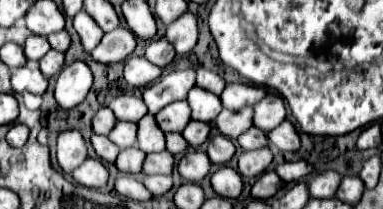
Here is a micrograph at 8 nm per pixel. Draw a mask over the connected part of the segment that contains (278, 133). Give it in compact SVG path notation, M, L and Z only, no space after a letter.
M283 121L281 125L277 125L273 131L267 133L267 137L269 137L271 149L277 149L277 151L297 151L301 147L299 133L289 121Z

